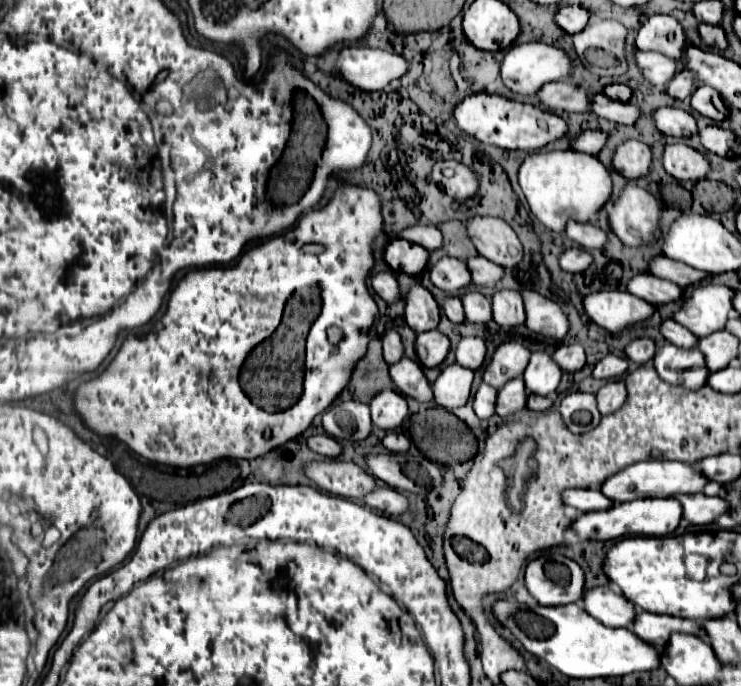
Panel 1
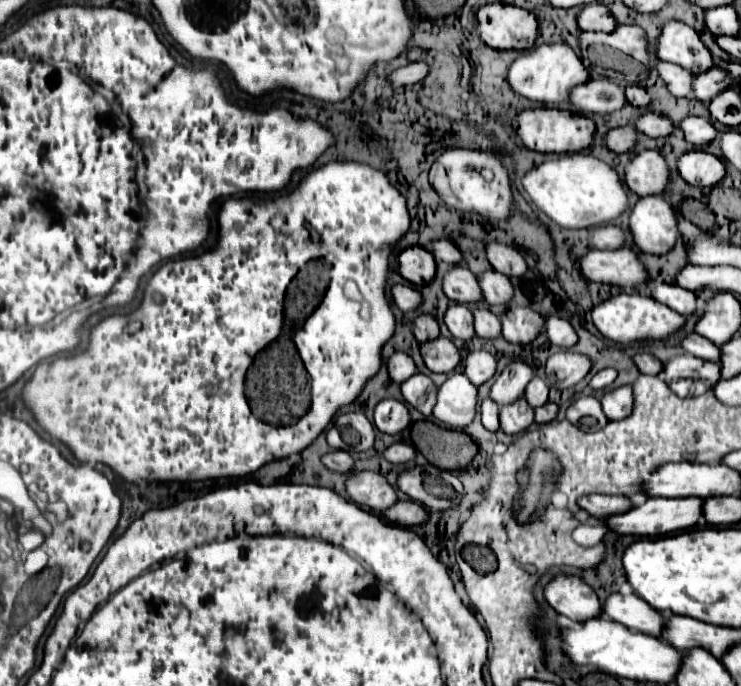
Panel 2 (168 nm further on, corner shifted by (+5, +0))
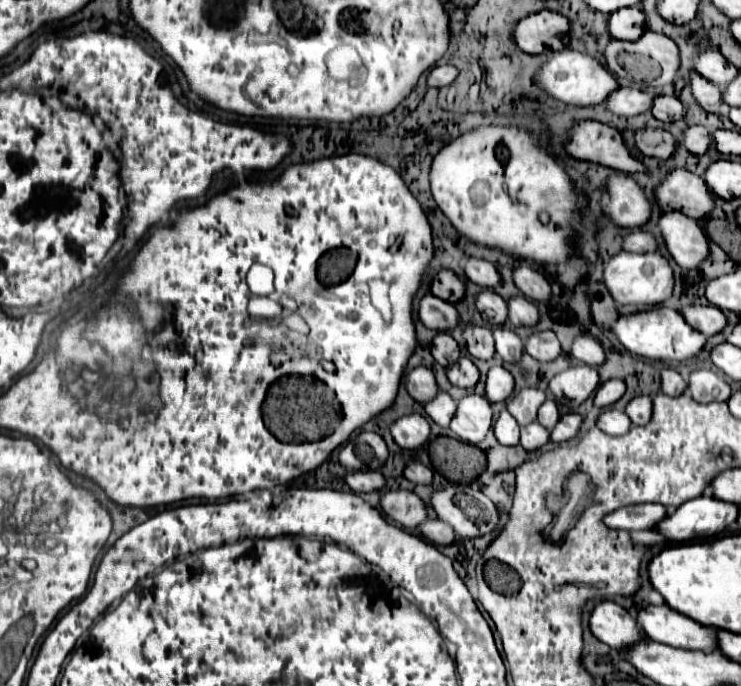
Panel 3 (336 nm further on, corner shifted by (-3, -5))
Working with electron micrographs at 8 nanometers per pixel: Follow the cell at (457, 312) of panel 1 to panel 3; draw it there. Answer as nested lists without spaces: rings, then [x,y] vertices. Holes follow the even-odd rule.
[[[466,325],[464,327],[464,341],[466,341],[466,349],[476,359],[486,361],[494,355],[494,339],[492,339],[492,331],[488,327]]]

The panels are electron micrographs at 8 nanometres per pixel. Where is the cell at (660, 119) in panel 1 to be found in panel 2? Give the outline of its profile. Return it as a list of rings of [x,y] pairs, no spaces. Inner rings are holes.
[[[690,116],[684,122],[680,122],[678,126],[680,126],[684,138],[694,146],[708,146],[718,136],[718,130],[712,126],[712,122],[708,118]]]

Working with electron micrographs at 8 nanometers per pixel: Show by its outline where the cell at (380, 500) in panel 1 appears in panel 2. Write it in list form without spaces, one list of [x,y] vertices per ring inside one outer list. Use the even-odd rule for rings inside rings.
[[[400,500],[396,506],[386,510],[384,516],[388,522],[406,526],[406,528],[428,522],[428,512],[418,502],[412,502],[412,500]]]

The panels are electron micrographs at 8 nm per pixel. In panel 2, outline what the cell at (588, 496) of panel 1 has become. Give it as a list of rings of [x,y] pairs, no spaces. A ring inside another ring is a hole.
[[[592,494],[592,496],[582,496],[578,504],[590,512],[594,518],[606,518],[614,516],[618,512],[626,512],[632,508],[632,502],[626,496],[604,496],[604,494]]]

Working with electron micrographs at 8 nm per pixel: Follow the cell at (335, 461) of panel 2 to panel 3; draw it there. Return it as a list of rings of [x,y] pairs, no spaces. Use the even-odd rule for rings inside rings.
[[[348,471],[346,483],[350,485],[352,491],[380,491],[386,485],[386,479],[378,471]]]

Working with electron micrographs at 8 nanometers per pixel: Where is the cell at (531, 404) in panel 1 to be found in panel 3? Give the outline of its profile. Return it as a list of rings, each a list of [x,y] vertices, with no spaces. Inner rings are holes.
[[[564,413],[560,417],[560,421],[554,425],[552,433],[550,433],[550,439],[554,443],[562,443],[562,441],[570,441],[578,429],[580,429],[580,423],[582,423],[582,417],[578,413]]]

